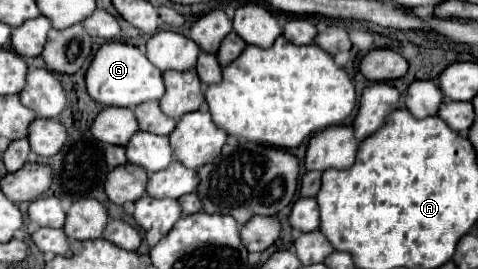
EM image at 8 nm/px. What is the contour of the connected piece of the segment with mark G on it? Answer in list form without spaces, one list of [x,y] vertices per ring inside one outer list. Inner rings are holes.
[[[124,42],[104,44],[96,54],[86,72],[88,94],[102,106],[126,106],[134,108],[142,102],[160,100],[164,94],[162,72],[136,48]]]

